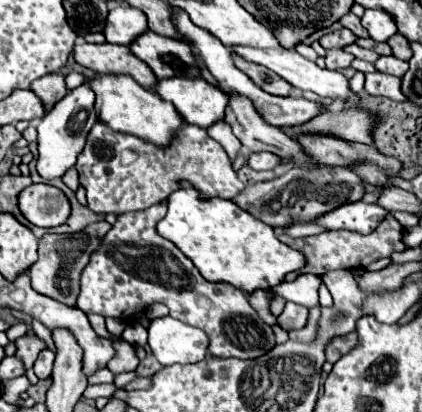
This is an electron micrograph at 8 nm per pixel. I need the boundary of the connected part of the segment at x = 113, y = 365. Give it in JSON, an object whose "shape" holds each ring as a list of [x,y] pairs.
{"shape":[[[111,340],[116,356],[108,362],[108,370],[112,374],[122,374],[122,372],[134,372],[138,366],[138,358],[134,354],[134,346],[128,344],[126,340]]]}

